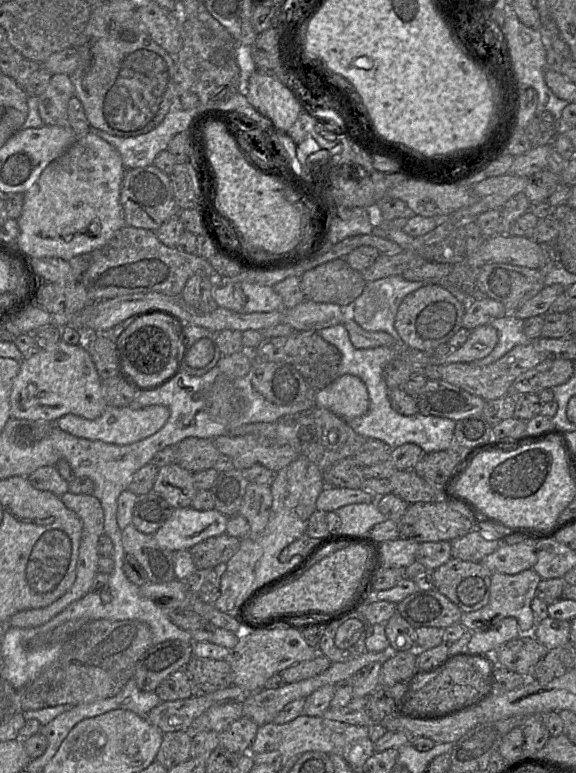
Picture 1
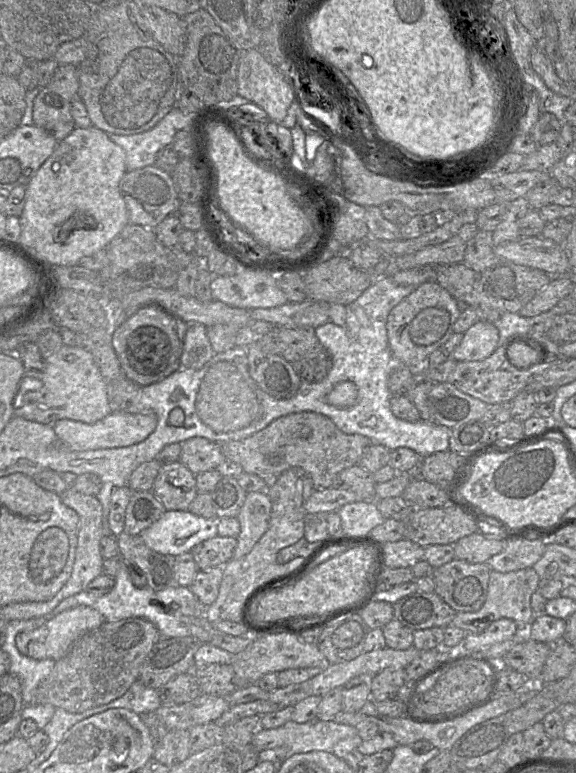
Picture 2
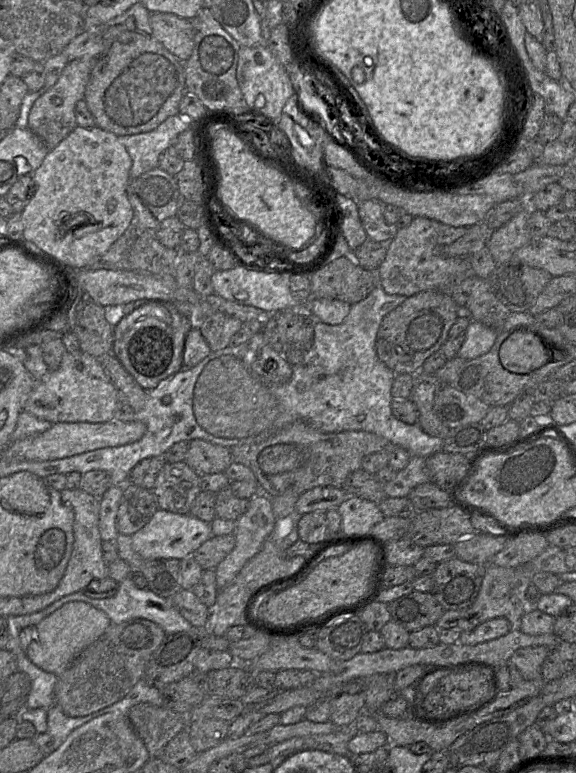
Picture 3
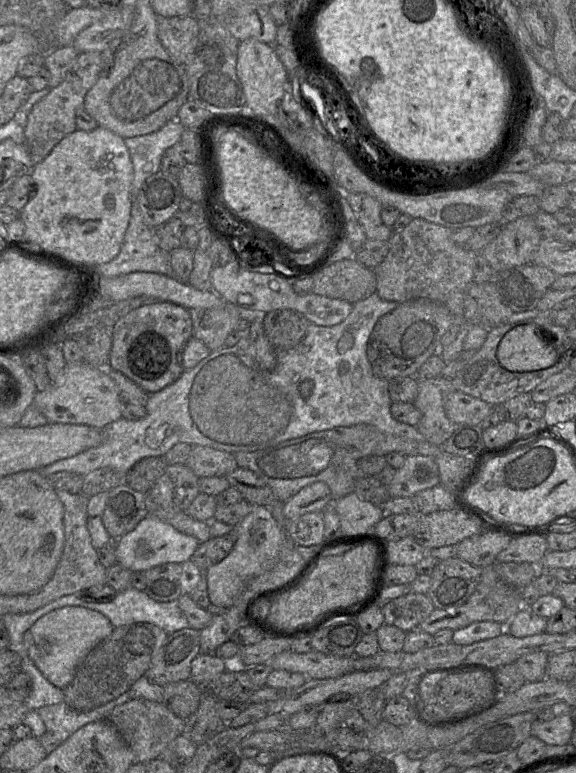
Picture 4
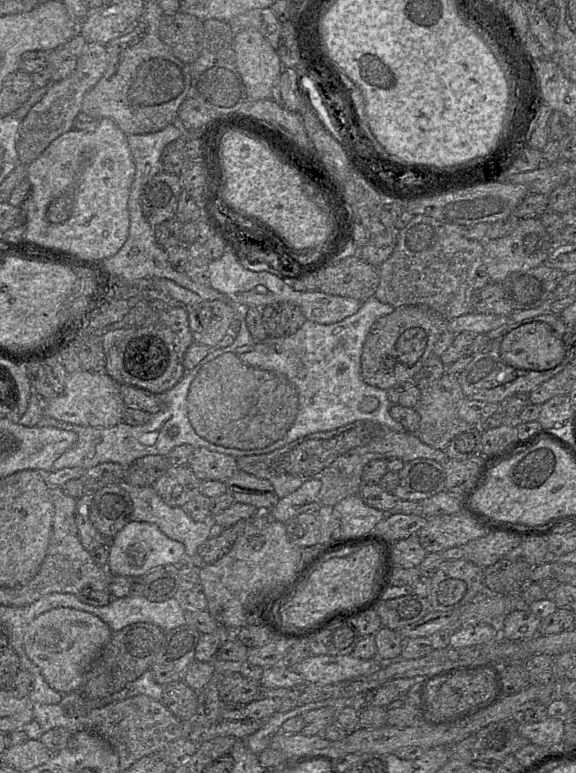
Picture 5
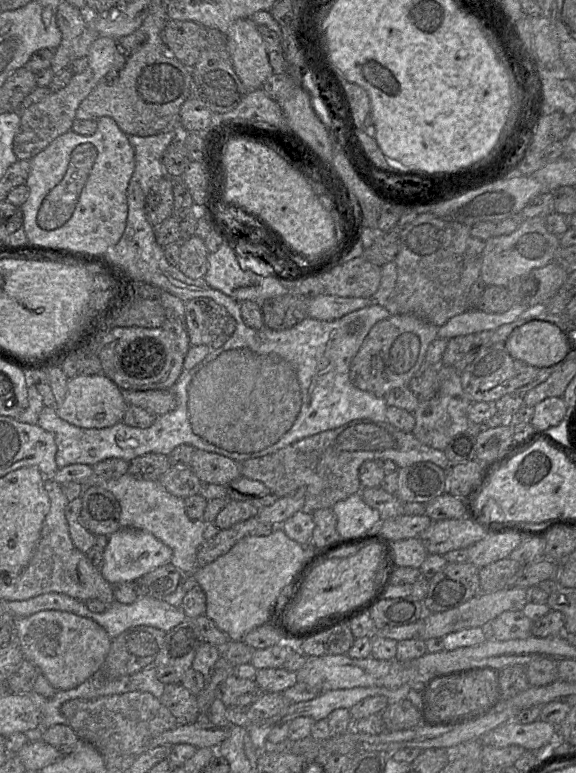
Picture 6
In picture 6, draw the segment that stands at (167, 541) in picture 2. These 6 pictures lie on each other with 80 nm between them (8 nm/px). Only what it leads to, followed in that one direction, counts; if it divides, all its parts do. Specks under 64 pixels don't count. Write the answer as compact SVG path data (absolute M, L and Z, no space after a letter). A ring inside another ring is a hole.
M119 529L110 535L108 545L103 550L102 576L110 584L132 582L162 565L171 563L172 549L149 532L135 529Z

